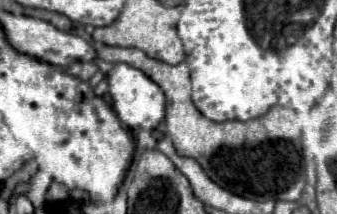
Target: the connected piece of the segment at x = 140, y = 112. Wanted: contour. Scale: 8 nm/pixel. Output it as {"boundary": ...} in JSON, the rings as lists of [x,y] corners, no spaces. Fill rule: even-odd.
{"boundary":[[[117,63],[111,67],[111,71],[105,77],[109,83],[111,107],[123,125],[127,125],[129,129],[151,131],[163,121],[163,117],[165,117],[165,95],[159,89],[159,85],[155,85],[143,71],[131,67],[131,65],[125,65],[125,63]]]}

